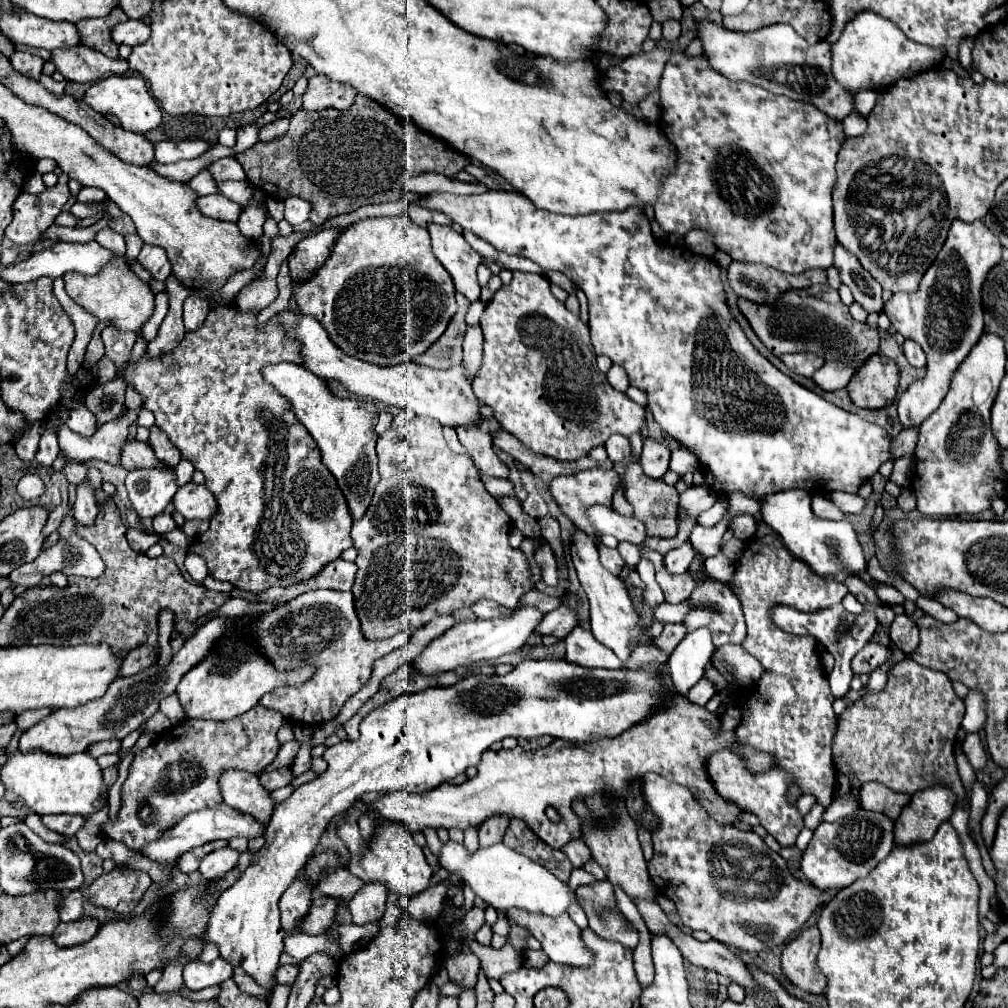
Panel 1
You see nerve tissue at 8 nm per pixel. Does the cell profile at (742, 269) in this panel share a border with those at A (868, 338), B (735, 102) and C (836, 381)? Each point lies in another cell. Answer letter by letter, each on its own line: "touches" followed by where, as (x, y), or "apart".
A: touches (781, 295)
B: touches (779, 269)
C: apart

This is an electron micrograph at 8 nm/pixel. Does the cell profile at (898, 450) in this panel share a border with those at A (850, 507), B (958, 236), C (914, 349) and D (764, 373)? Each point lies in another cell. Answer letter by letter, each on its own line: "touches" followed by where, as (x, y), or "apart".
A: apart
B: touches (909, 427)
C: apart
D: touches (888, 450)

